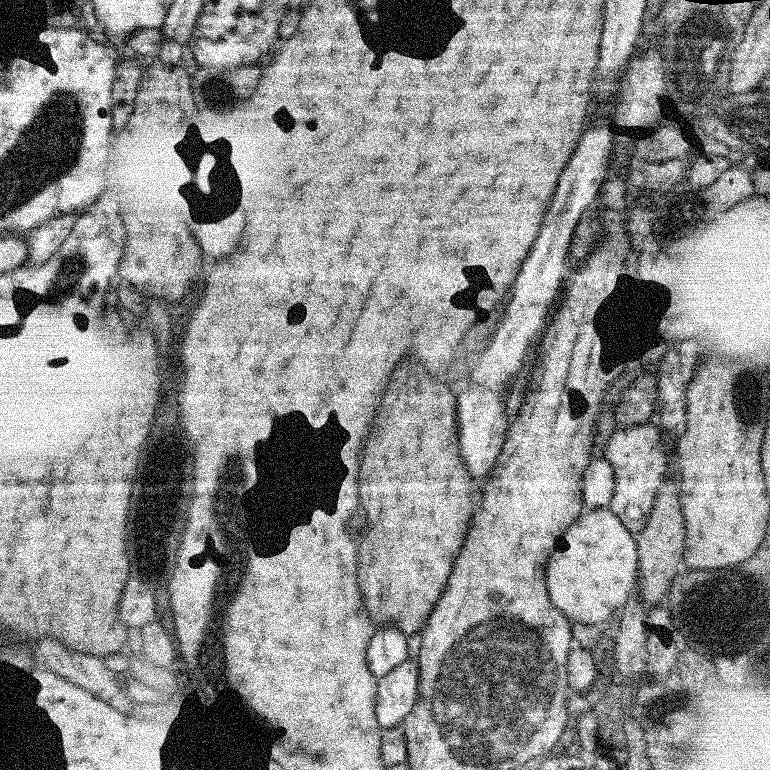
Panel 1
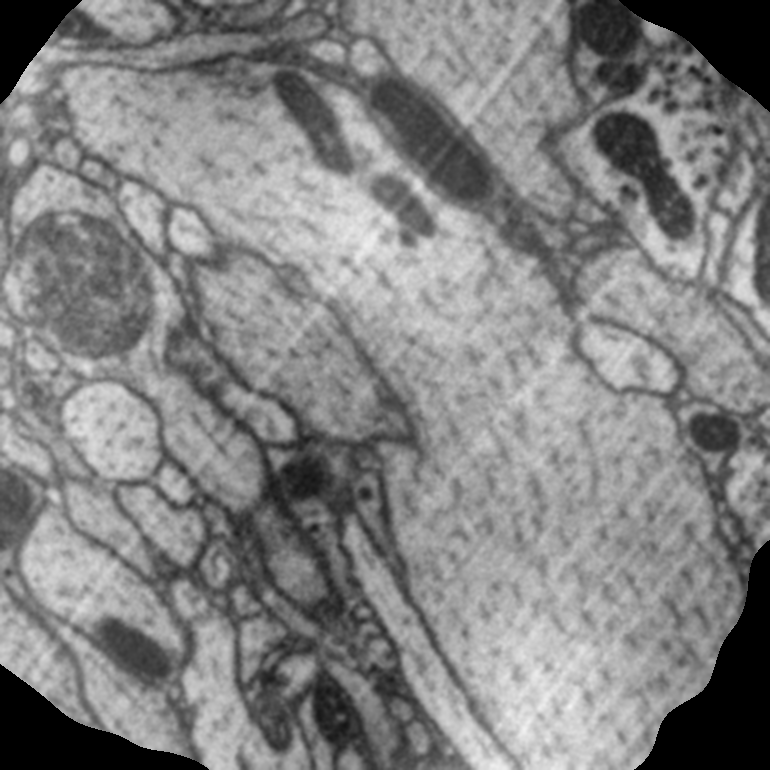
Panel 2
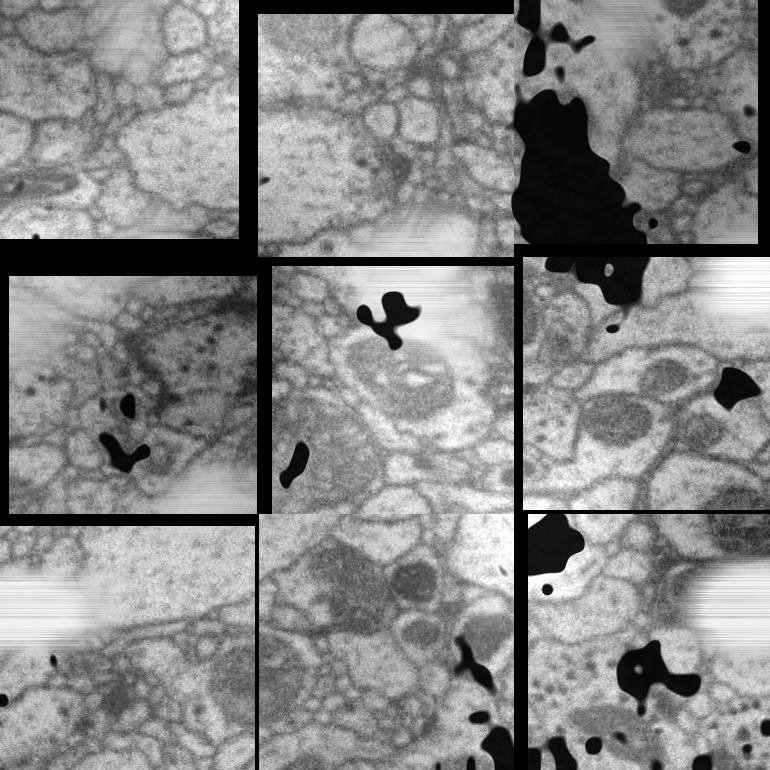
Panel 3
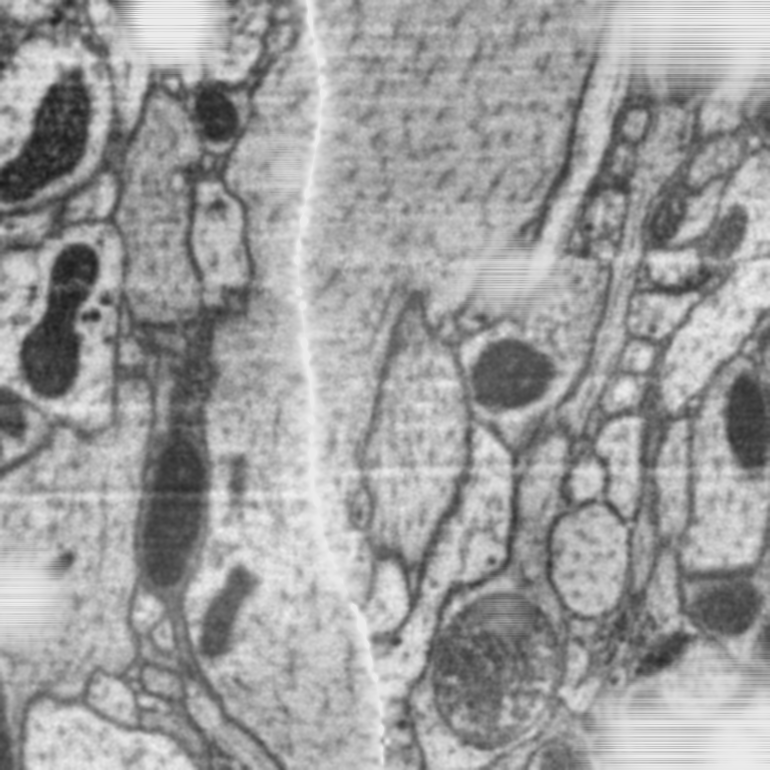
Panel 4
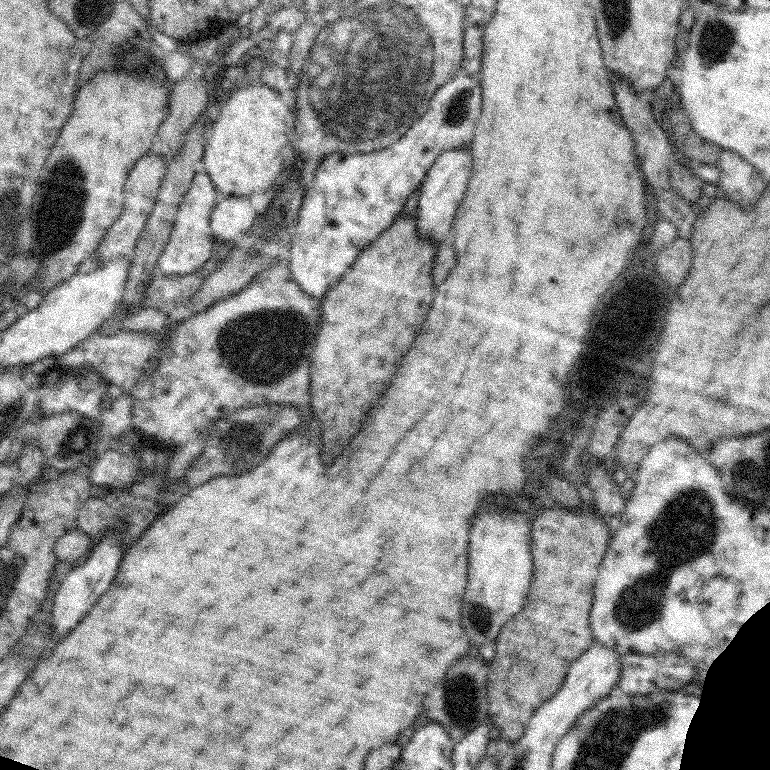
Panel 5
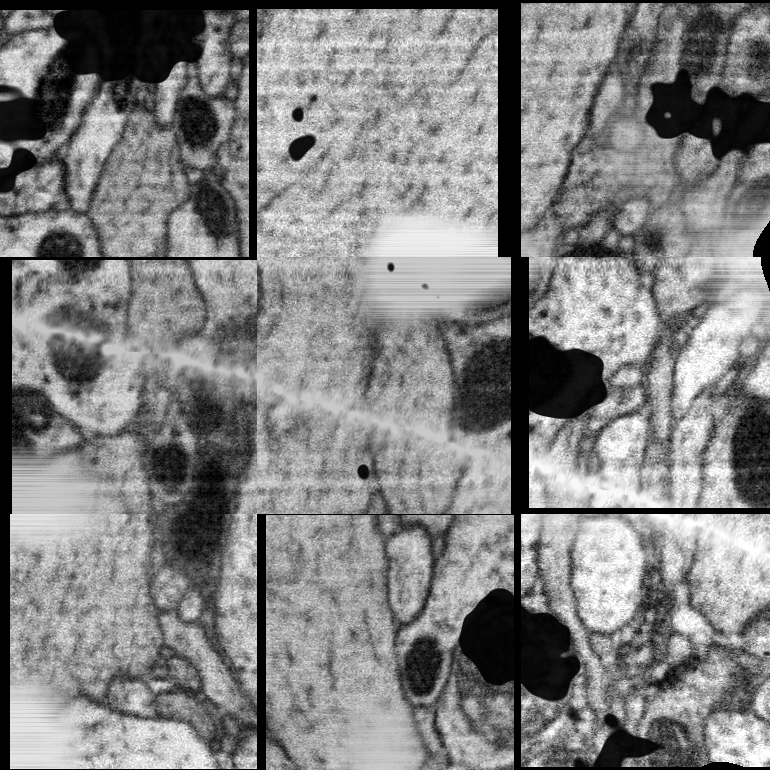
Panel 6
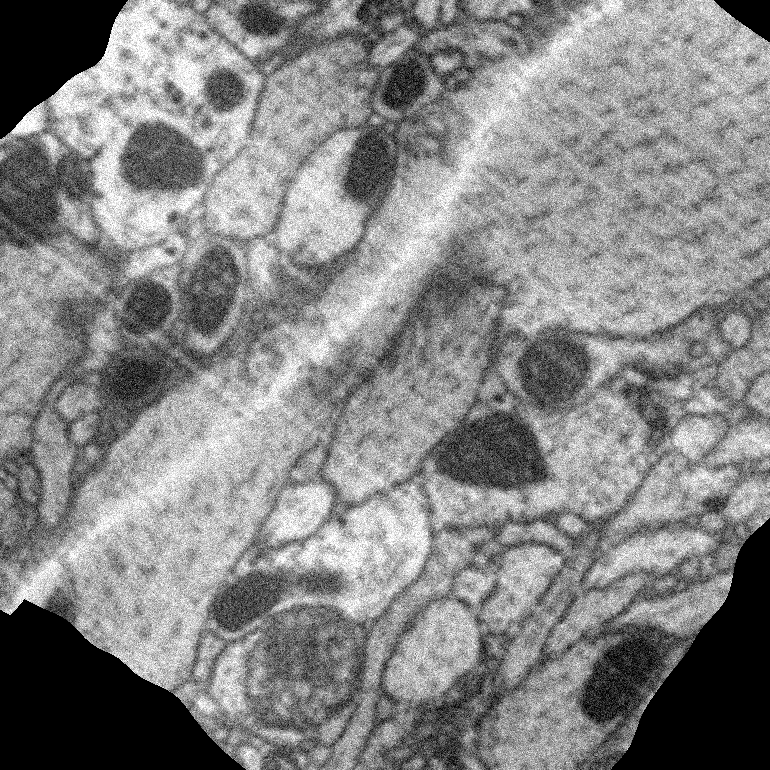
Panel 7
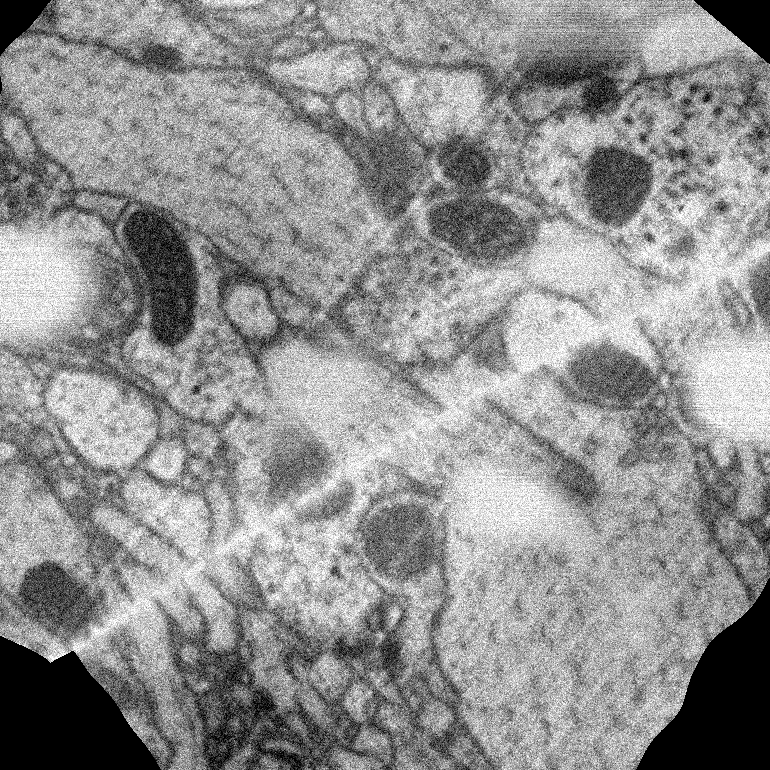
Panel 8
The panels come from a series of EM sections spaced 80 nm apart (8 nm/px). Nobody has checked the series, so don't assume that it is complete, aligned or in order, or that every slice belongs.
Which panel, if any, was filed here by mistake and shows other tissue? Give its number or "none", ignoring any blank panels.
3

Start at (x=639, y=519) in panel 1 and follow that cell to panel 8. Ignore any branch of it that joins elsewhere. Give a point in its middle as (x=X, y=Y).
(x=182, y=519)

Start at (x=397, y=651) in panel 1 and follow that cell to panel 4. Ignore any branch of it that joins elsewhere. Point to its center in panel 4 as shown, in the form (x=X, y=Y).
(x=390, y=604)

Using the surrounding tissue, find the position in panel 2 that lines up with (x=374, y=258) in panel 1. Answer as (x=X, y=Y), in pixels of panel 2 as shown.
(x=491, y=456)

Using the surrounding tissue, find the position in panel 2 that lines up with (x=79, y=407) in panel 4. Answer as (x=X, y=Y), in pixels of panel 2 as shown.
(x=569, y=139)

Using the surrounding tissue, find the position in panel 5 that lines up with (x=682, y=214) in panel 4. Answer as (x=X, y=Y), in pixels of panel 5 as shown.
(x=52, y=443)

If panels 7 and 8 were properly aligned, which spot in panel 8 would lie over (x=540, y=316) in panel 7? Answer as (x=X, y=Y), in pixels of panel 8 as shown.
(x=452, y=526)

